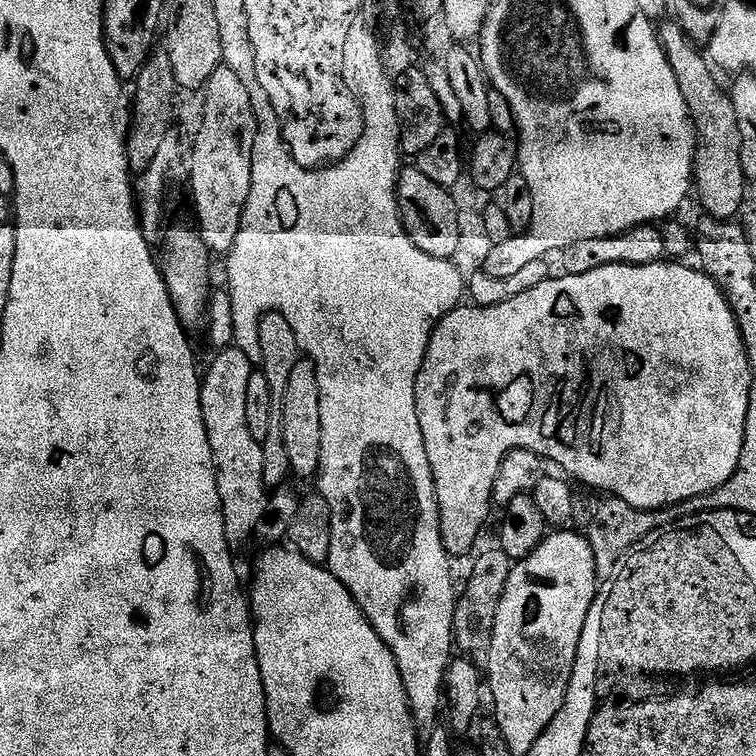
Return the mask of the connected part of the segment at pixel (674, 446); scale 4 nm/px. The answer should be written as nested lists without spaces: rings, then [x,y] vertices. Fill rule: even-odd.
[[[684,262],[604,264],[601,268],[591,268],[586,274],[578,274],[577,276],[560,274],[560,277],[557,278],[556,276],[547,281],[546,288],[549,288],[549,291],[542,290],[538,294],[531,293],[530,298],[525,300],[522,306],[514,307],[510,310],[498,310],[496,312],[493,312],[490,306],[471,306],[472,308],[461,306],[455,312],[448,313],[437,324],[436,329],[432,331],[432,337],[428,343],[428,353],[424,359],[424,365],[418,374],[418,382],[416,383],[416,409],[418,410],[418,418],[420,419],[420,429],[424,435],[426,454],[432,467],[432,476],[436,479],[436,501],[440,507],[440,533],[444,539],[444,549],[447,552],[450,554],[468,552],[475,546],[476,539],[479,538],[480,531],[483,530],[484,523],[488,520],[488,515],[491,514],[492,508],[494,509],[492,491],[496,489],[496,479],[500,473],[502,462],[508,453],[514,452],[518,448],[529,450],[548,448],[549,457],[547,456],[547,459],[549,461],[552,459],[558,467],[565,468],[569,472],[567,475],[573,481],[581,480],[582,483],[589,484],[592,488],[601,488],[604,494],[611,494],[617,500],[624,500],[640,512],[659,512],[661,510],[675,509],[675,504],[680,504],[680,506],[687,505],[688,501],[699,496],[708,496],[714,490],[721,488],[726,481],[732,479],[732,475],[736,473],[737,468],[740,466],[740,459],[744,453],[744,431],[746,430],[746,422],[748,421],[748,407],[754,398],[754,392],[752,392],[752,372],[754,372],[754,365],[752,365],[748,357],[748,348],[744,345],[744,339],[736,321],[736,313],[732,311],[727,297],[721,292],[720,287],[716,285],[715,280],[707,272],[703,270],[697,270],[695,272],[694,269],[687,268],[686,265],[688,264]]]

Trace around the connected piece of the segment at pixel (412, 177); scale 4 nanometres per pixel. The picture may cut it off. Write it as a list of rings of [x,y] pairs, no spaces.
[[[414,166],[401,171],[400,181],[396,184],[396,197],[400,203],[400,217],[408,237],[422,250],[439,260],[452,260],[458,250],[459,220],[457,201],[452,201],[453,193],[447,188],[438,186],[438,182],[430,182],[426,174],[419,172]]]

